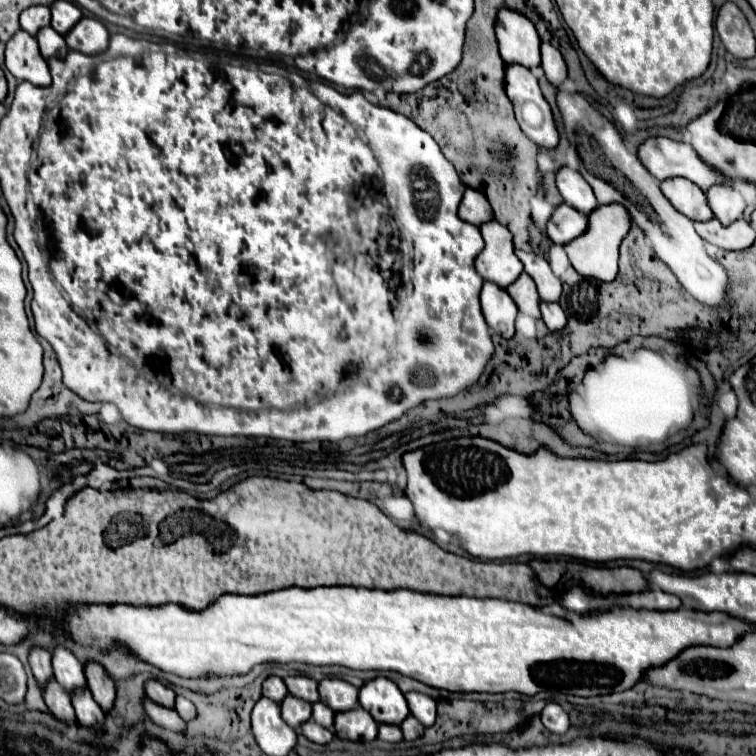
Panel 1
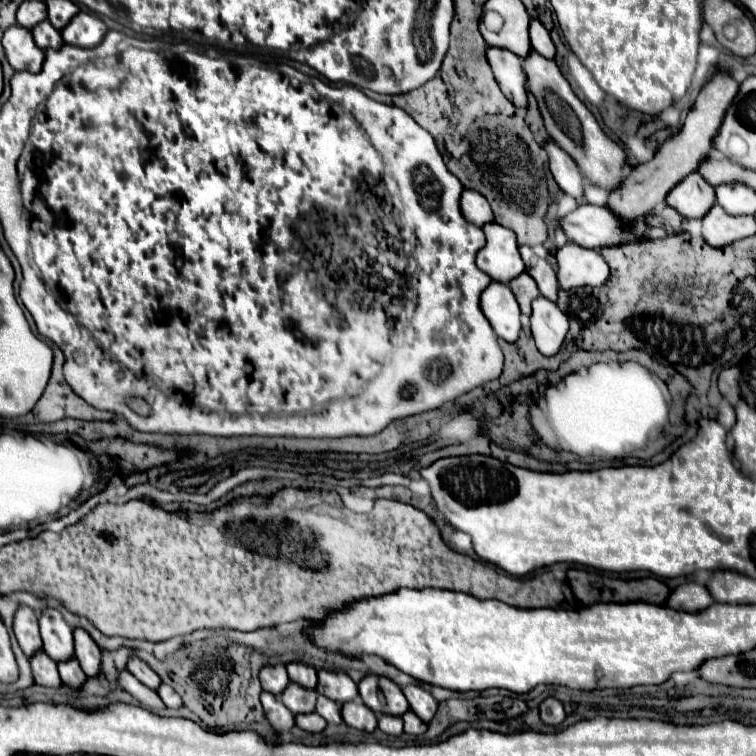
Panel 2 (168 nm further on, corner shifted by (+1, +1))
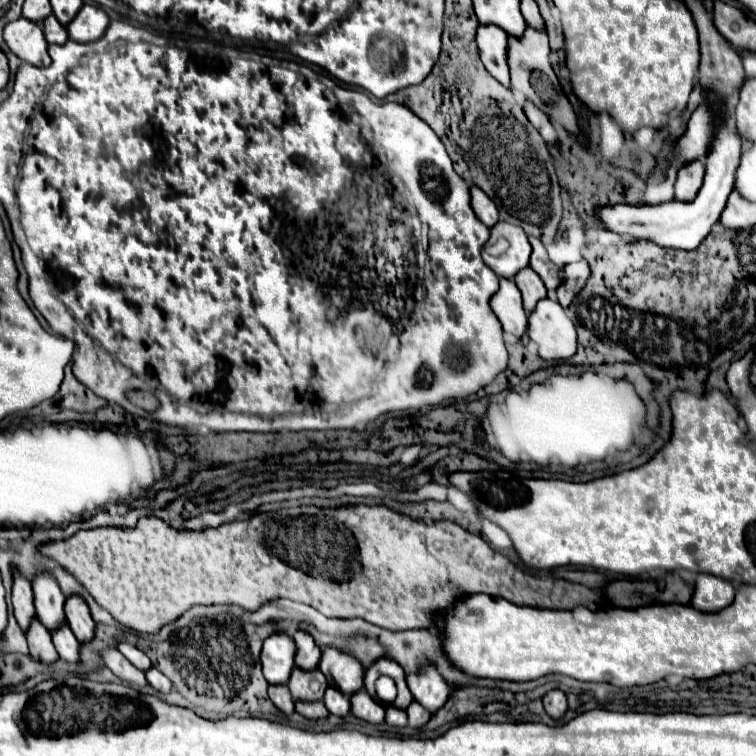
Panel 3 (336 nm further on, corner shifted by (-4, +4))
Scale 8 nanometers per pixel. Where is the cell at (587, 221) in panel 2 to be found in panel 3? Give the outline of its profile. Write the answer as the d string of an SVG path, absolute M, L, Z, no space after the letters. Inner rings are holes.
M720 123L716 127L716 137L706 157L702 189L692 203L668 201L660 205L604 205L594 211L594 217L596 221L604 225L604 229L618 235L630 235L634 241L644 239L660 247L696 249L700 241L710 233L712 225L720 219L720 213L728 201L728 195L734 189L734 173L736 173L736 165L740 163L740 155L742 155L740 135L736 133L734 127Z

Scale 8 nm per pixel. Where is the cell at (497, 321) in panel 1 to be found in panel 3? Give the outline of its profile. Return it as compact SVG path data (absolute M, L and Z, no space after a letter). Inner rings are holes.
M500 279L500 289L496 295L492 295L490 307L506 333L512 333L516 337L522 337L526 333L528 317L522 307L520 289L510 279Z

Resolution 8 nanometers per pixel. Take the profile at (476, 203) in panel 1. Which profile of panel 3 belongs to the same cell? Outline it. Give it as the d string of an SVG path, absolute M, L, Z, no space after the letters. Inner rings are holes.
M472 187L472 189L470 189L470 195L472 195L470 205L472 205L476 217L478 217L484 225L494 227L494 225L498 223L498 209L496 209L496 205L492 203L492 199L490 199L482 189L478 189L478 187Z

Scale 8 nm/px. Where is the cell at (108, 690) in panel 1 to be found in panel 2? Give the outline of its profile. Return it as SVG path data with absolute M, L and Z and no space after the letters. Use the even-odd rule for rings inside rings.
M83 628L73 630L73 640L75 640L75 658L79 660L83 672L87 676L97 676L99 666L101 666L99 646L95 644L95 640Z

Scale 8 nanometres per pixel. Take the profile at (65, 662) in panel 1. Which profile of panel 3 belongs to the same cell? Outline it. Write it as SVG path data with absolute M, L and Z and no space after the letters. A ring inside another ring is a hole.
M38 575L36 581L32 581L32 587L34 587L36 617L50 633L60 629L66 623L66 613L64 613L66 597L60 591L58 583L50 575Z

